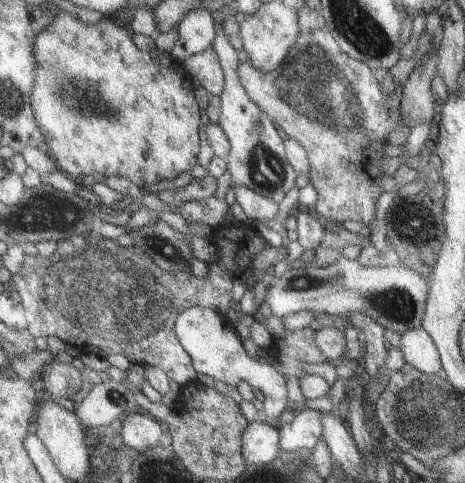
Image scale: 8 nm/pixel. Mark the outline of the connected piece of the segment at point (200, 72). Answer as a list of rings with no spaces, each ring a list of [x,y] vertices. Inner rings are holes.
[[[214,48],[186,58],[183,64],[189,74],[213,96],[224,94],[227,77],[220,62],[220,56]]]

